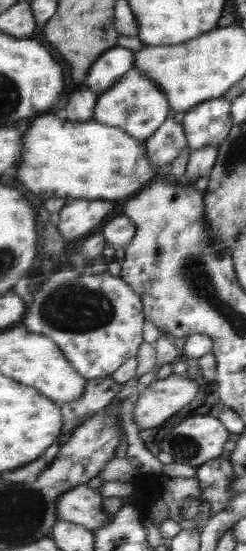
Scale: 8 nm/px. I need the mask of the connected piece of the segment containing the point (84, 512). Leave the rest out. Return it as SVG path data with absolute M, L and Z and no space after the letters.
M84 484L68 489L55 504L58 520L78 523L93 531L113 517L112 512L105 511L104 496Z

